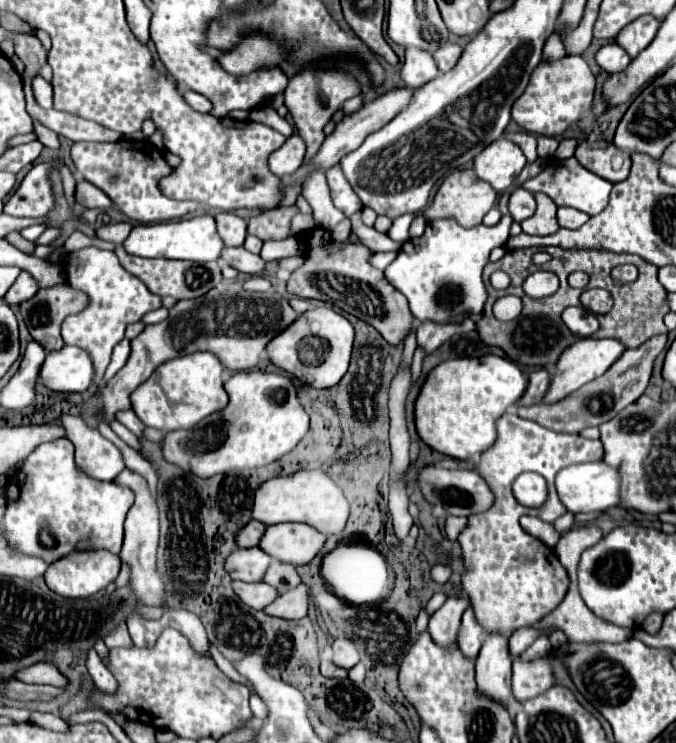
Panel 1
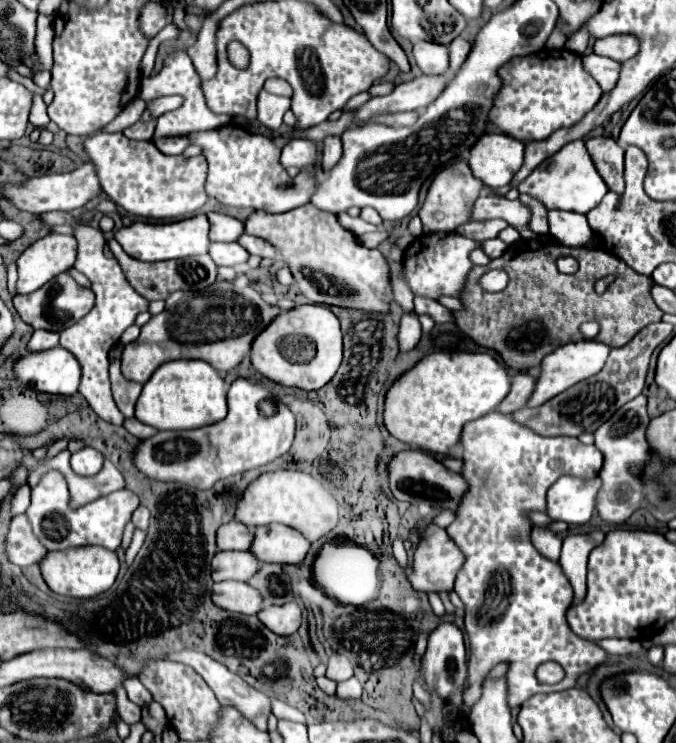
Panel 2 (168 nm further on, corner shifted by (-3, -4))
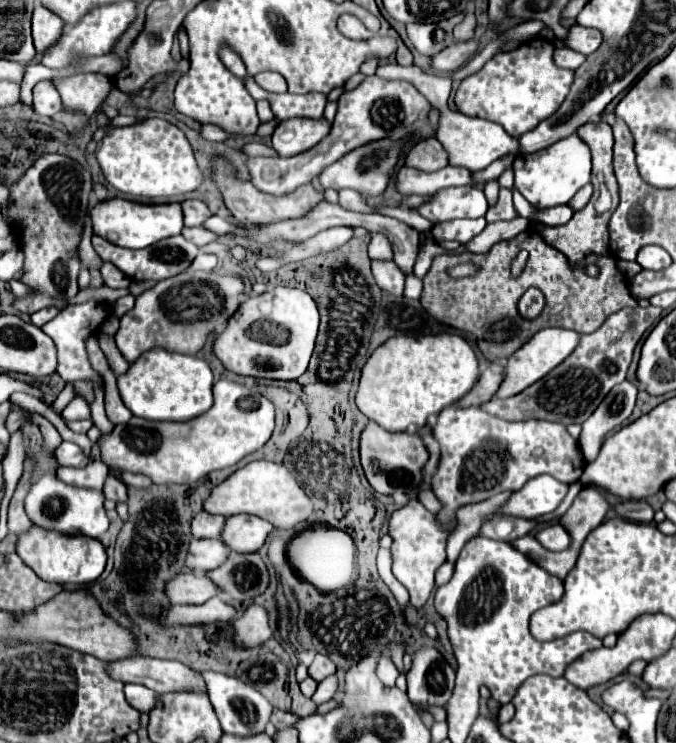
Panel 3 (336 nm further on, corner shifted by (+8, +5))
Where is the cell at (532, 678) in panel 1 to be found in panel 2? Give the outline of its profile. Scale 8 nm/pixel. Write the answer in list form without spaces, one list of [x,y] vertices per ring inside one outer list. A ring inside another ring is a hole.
[[[492,411],[484,415],[484,419],[476,419],[476,423],[468,423],[464,427],[464,479],[470,483],[468,495],[464,495],[464,503],[456,513],[456,521],[446,529],[448,535],[456,541],[460,551],[466,555],[466,563],[458,571],[454,591],[466,605],[464,627],[470,641],[470,667],[468,681],[470,687],[464,693],[464,715],[468,715],[468,707],[480,695],[480,679],[488,675],[488,671],[500,663],[510,661],[508,669],[508,703],[510,707],[520,707],[524,701],[538,693],[552,693],[576,687],[576,681],[582,673],[590,671],[598,663],[602,663],[608,653],[600,647],[584,641],[574,635],[566,621],[566,611],[572,603],[572,585],[564,575],[560,563],[546,559],[540,555],[530,543],[530,527],[532,521],[528,517],[530,511],[546,513],[546,491],[560,475],[576,475],[576,477],[596,477],[602,469],[602,453],[596,445],[584,445],[576,437],[542,437],[532,429],[516,423],[510,415],[500,411]],[[544,661],[556,661],[562,665],[566,677],[556,685],[542,685],[536,679],[536,667]]]

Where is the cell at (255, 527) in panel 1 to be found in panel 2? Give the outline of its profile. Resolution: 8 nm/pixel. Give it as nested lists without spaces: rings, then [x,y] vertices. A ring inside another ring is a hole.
[[[234,521],[234,523],[228,523],[224,527],[220,527],[218,531],[218,547],[220,549],[238,549],[238,551],[246,551],[252,547],[252,529],[248,529],[246,525]]]

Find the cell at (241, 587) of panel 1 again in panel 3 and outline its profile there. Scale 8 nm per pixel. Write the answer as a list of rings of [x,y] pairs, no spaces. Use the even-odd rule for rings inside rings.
[[[177,574],[165,582],[165,596],[171,604],[203,604],[219,590],[203,574]]]

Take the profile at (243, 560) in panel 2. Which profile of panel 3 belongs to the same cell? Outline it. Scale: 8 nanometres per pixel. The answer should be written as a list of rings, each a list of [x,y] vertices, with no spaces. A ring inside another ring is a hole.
[[[191,540],[187,548],[185,566],[191,570],[213,570],[225,562],[225,554],[229,548],[223,546],[221,540]]]

